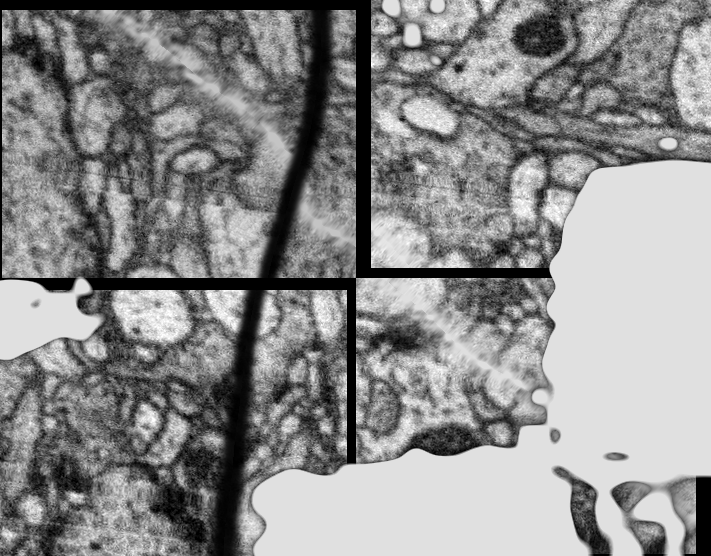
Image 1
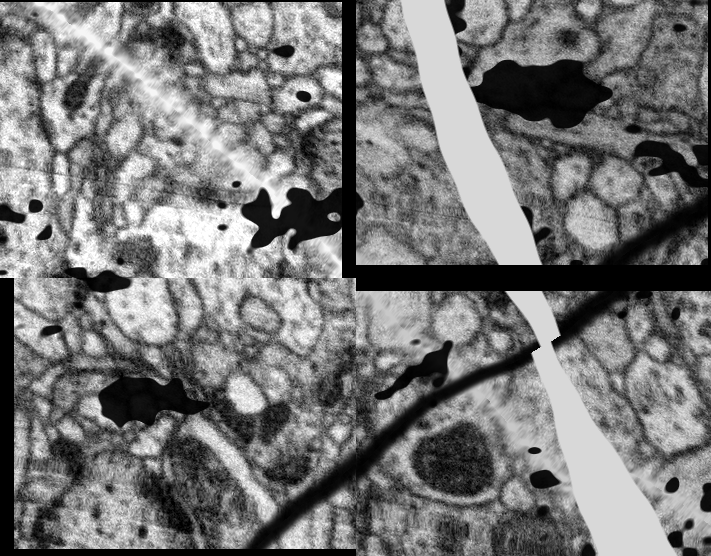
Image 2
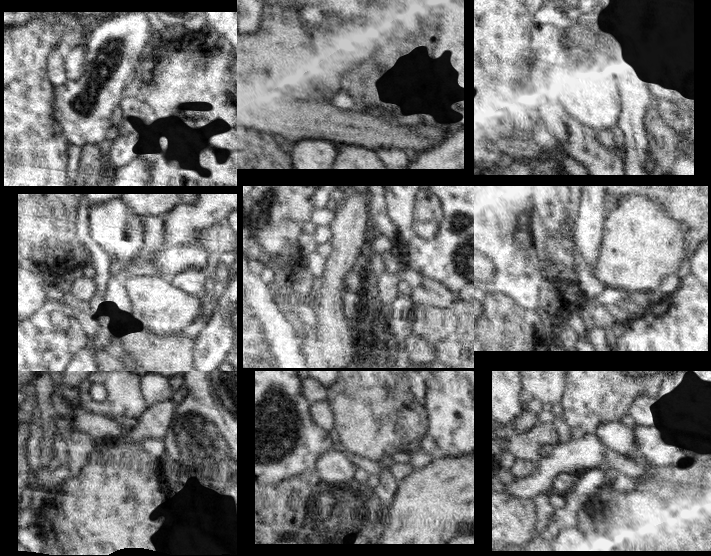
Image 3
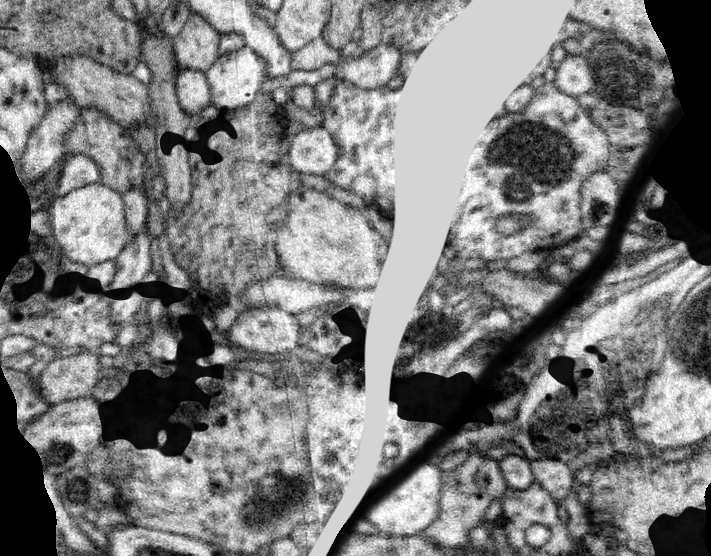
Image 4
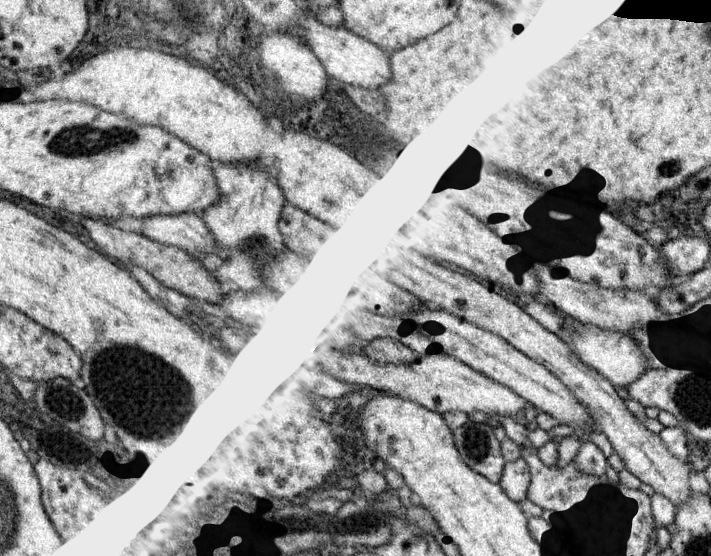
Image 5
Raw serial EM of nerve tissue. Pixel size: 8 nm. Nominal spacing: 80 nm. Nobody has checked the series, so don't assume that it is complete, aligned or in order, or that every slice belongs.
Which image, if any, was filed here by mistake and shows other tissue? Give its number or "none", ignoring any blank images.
5

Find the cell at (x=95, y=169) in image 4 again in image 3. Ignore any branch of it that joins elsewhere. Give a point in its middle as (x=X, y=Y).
(x=249, y=7)

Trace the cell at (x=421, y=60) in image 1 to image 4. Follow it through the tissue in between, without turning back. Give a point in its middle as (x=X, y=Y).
(x=133, y=264)

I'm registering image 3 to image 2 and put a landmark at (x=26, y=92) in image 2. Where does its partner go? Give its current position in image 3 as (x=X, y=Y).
(x=35, y=92)

